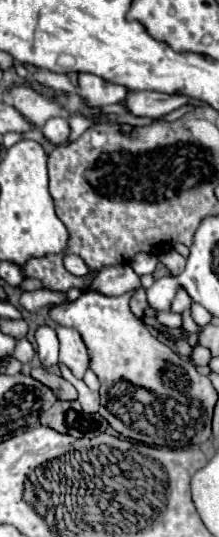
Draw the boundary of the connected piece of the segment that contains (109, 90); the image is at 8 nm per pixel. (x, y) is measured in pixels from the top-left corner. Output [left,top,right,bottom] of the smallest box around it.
[79,73,127,107]

